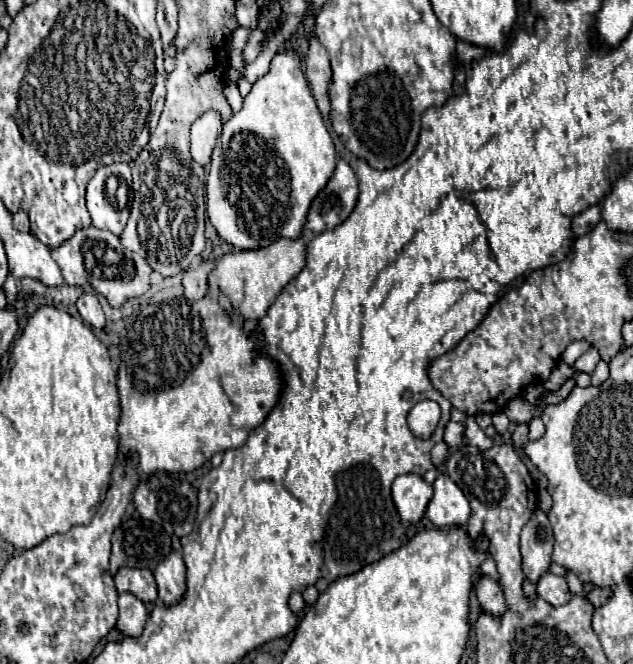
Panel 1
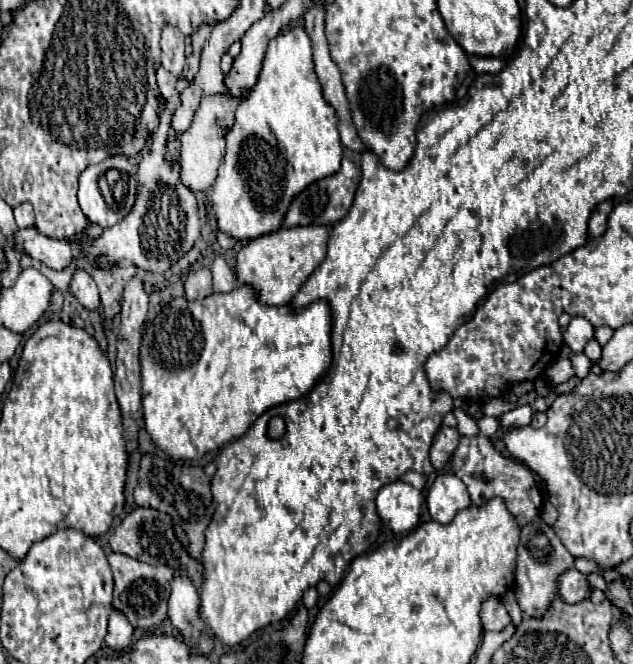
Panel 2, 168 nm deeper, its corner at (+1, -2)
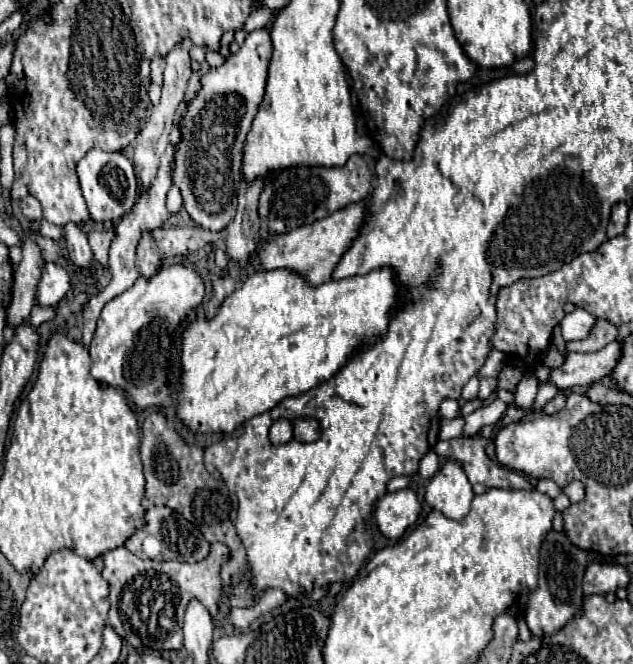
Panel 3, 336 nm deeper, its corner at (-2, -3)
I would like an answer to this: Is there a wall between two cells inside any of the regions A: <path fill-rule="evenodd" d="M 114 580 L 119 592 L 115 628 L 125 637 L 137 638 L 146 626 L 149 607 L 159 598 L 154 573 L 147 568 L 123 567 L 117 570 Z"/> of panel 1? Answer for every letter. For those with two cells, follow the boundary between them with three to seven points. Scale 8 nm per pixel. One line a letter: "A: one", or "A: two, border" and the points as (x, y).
A: two, border (119, 594), (127, 591), (149, 606)

